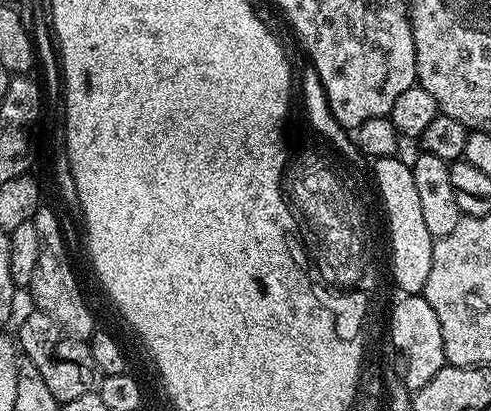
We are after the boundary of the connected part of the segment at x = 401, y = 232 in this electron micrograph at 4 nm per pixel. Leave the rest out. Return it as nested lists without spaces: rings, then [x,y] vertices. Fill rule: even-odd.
[[[398,155],[377,158],[372,165],[372,185],[384,214],[385,228],[388,230],[389,276],[394,285],[396,283],[402,288],[403,294],[418,295],[425,290],[428,283],[428,271],[432,268],[432,251],[436,238],[428,235],[410,165],[402,162],[400,158]]]

